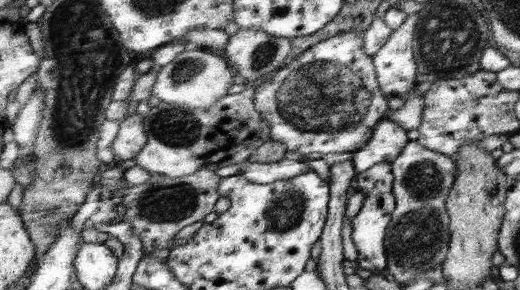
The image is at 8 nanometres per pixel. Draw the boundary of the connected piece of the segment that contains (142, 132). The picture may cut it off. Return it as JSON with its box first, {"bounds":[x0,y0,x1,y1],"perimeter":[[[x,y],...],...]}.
{"bounds":[113,112,149,163],"perimeter":[[[134,112],[119,123],[119,133],[113,144],[116,154],[116,163],[127,159],[134,159],[147,145],[149,139],[144,126],[145,114]]]}

